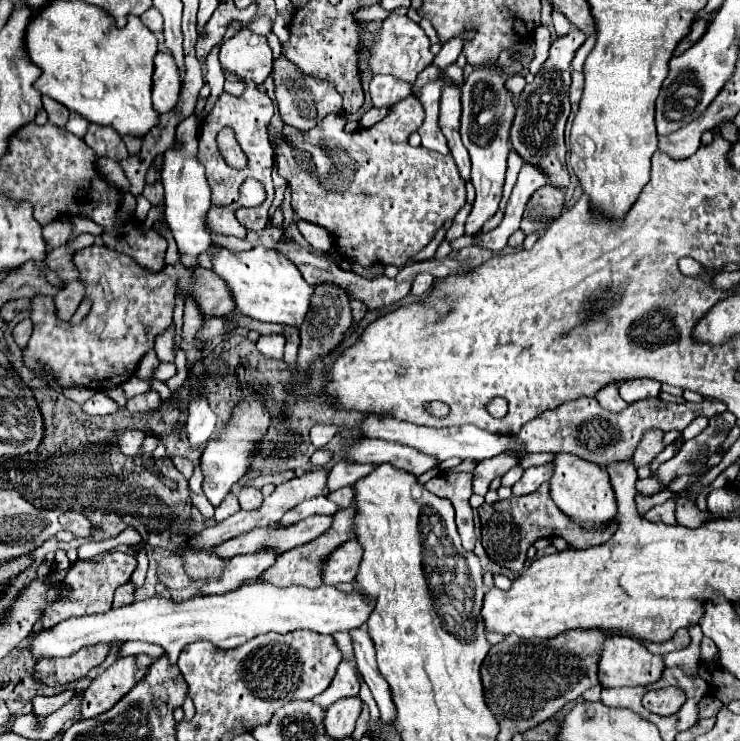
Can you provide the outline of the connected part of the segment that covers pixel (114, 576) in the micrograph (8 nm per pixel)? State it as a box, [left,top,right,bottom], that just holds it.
[38,552,136,628]

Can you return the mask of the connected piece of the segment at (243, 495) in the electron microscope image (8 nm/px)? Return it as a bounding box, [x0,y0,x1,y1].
[238,488,264,510]

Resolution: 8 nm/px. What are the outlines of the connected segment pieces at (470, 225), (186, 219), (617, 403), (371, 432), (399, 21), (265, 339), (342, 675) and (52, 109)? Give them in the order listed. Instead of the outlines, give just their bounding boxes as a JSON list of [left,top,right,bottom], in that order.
[[462,68,514,236],[162,116,212,266],[596,382,628,412],[358,412,524,462],[368,16,434,84],[256,336,284,358],[312,660,358,712],[42,96,70,128]]

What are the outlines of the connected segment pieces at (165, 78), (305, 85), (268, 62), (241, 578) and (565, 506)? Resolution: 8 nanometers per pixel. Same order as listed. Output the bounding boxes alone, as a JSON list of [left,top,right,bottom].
[[152,32,180,114],[274,56,344,130],[220,28,272,84],[202,548,278,594],[550,454,616,528]]

